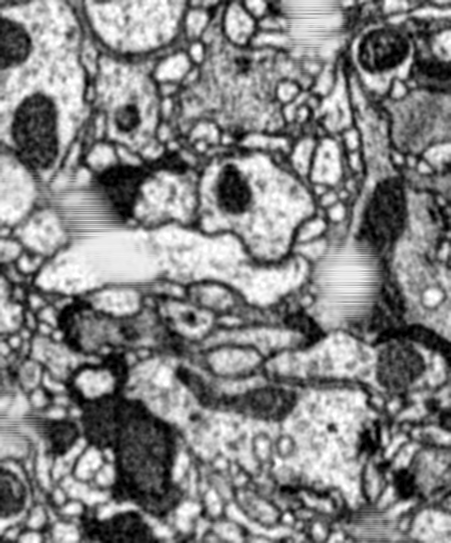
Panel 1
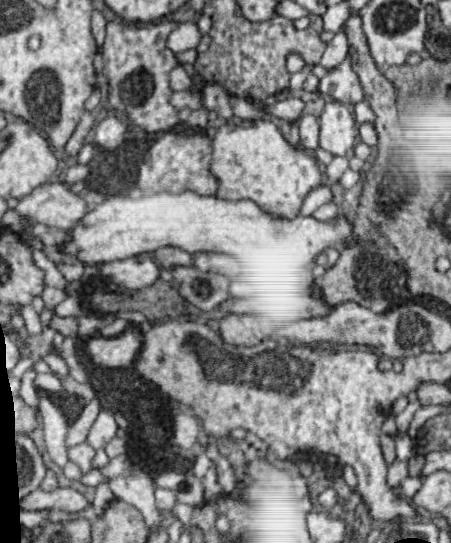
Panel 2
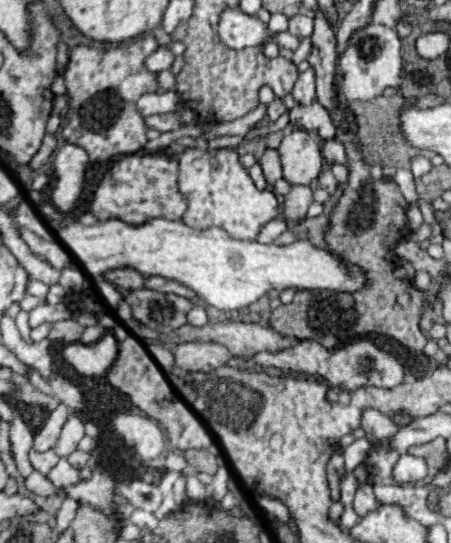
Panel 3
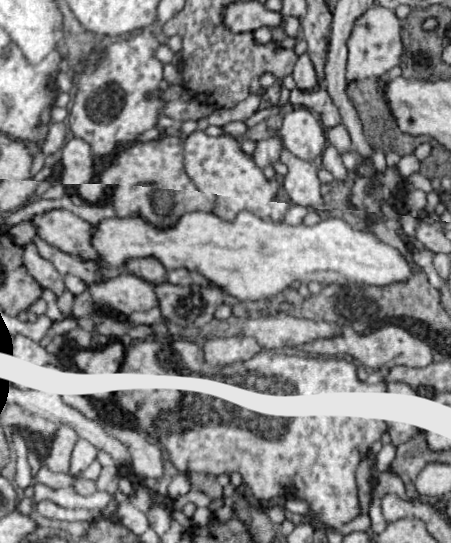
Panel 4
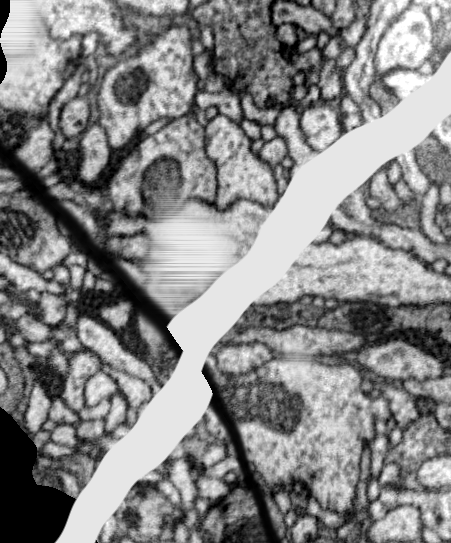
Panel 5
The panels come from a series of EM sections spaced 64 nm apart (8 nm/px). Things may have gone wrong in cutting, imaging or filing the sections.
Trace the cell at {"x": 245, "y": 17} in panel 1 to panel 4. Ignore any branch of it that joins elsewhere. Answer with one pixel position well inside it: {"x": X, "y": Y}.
{"x": 244, "y": 15}

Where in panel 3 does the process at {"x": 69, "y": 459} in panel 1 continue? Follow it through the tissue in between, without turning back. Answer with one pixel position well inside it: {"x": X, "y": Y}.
{"x": 47, "y": 439}

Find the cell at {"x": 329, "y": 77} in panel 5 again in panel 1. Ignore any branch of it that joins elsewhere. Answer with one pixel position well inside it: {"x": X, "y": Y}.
{"x": 324, "y": 83}

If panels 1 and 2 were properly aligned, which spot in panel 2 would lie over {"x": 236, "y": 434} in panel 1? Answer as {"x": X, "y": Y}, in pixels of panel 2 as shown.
{"x": 248, "y": 403}

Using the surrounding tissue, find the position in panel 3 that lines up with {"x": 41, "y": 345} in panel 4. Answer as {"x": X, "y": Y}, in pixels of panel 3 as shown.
{"x": 33, "y": 339}

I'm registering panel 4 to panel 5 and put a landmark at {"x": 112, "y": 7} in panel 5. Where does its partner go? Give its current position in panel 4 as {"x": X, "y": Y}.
{"x": 80, "y": 31}

